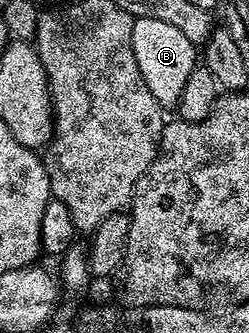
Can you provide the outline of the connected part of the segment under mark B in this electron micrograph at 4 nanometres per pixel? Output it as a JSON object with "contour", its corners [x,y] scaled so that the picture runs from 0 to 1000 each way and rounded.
{"contour":[[[542,57],[530,126],[538,129],[538,177],[554,177],[554,213],[570,213],[570,237],[586,237],[586,261],[602,261],[602,285],[618,285],[618,297],[651,321],[703,321],[723,303],[731,261],[747,261],[747,237],[763,237],[763,225],[795,204],[791,138],[771,135],[763,117],[747,117],[747,105],[731,105],[731,93],[715,93],[715,81],[695,81],[683,69],[651,69],[651,57]]]}

